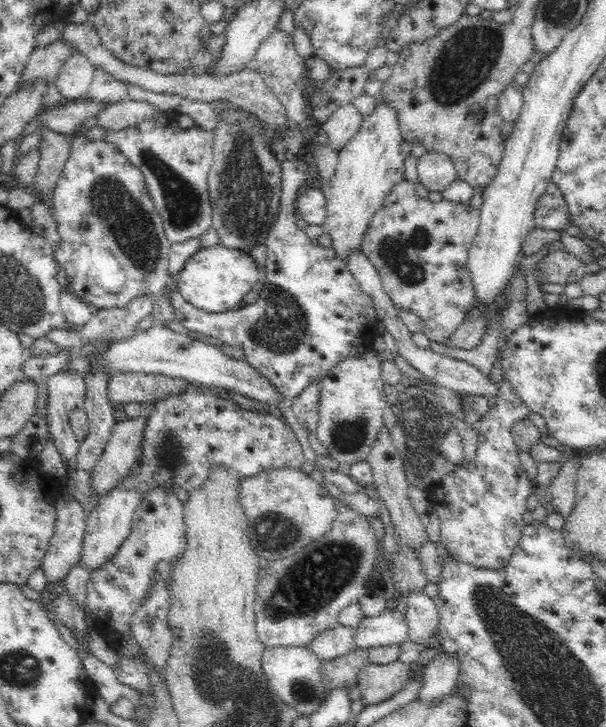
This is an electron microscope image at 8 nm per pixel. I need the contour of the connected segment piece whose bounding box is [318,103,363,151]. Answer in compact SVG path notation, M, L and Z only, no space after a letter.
M350 103L336 110L326 122L318 125L321 132L328 134L330 141L328 145L340 151L360 130L362 120L358 109Z

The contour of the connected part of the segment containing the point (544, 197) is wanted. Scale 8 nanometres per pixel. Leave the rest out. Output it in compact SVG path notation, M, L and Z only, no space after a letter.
M550 182L538 197L533 214L533 227L561 231L569 225L569 216L562 193Z

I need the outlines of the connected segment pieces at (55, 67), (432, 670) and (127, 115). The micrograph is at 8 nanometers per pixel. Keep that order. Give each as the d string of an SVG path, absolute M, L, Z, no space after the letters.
M62 40L36 48L28 58L26 70L24 70L16 89L22 83L32 79L48 79L48 82L54 83L60 67L64 66L64 62L68 62L68 58L72 58L72 54L78 54L78 52L76 47Z
M442 650L432 661L424 666L424 682L418 699L422 701L437 701L450 694L456 687L460 674L460 659L454 653Z
M126 98L124 101L100 107L95 114L96 126L107 132L118 132L140 122L143 118L164 113L153 104Z

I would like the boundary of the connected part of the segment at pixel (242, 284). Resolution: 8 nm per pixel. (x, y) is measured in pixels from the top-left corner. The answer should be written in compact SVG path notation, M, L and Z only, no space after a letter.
M216 244L210 248L200 248L192 254L177 272L174 281L175 288L188 304L198 310L218 314L242 306L244 296L261 281L261 277L257 264L248 252L230 250Z

